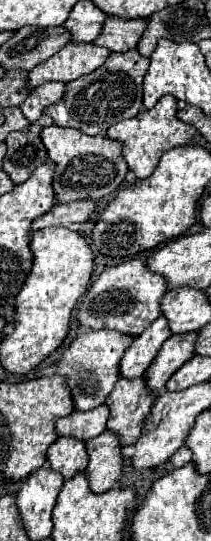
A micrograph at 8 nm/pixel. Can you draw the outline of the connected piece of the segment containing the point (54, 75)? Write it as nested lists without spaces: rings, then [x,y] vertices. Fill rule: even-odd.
[[[67,43],[59,53],[55,53],[51,59],[39,63],[35,69],[29,71],[27,87],[33,89],[37,85],[43,85],[47,81],[73,81],[85,73],[95,71],[105,59],[109,51],[103,47],[97,47],[93,43]]]

